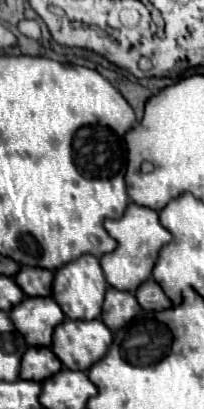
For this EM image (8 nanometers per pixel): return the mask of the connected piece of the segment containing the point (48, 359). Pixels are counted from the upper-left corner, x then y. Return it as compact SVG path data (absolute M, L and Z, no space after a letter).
M29 348L21 360L21 380L43 382L61 370L61 362L51 348Z

